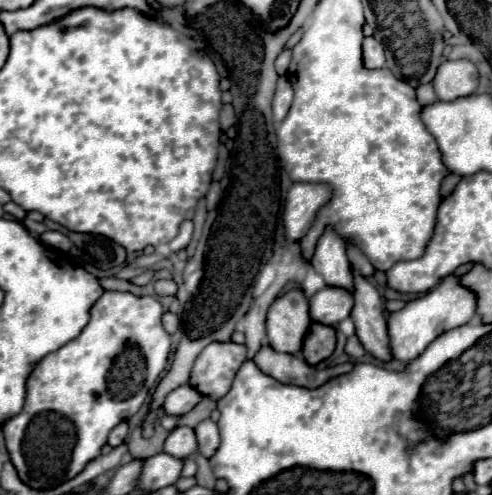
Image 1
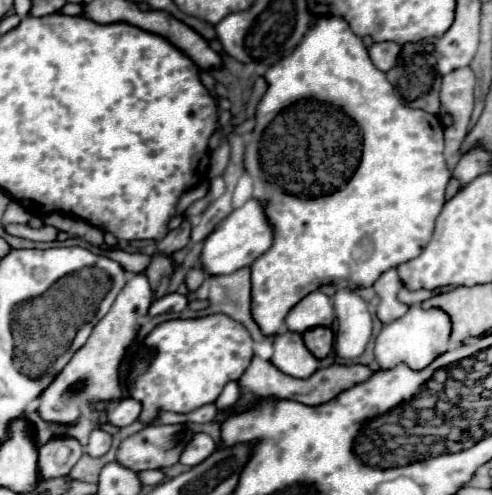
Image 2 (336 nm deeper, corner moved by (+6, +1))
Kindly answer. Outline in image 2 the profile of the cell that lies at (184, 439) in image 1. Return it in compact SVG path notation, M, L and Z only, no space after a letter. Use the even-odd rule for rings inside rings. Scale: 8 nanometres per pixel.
M195 433L193 439L191 439L191 441L187 443L187 447L183 449L179 463L193 467L193 465L205 461L215 449L217 449L217 443L215 443L209 435L205 435L205 433Z

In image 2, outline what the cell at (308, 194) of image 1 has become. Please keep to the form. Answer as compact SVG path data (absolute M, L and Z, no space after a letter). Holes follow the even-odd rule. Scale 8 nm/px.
M249 199L243 207L235 209L225 221L221 221L215 231L205 239L201 251L201 267L209 275L227 275L241 267L249 267L257 257L261 257L273 245L273 227L265 215L265 207L257 199Z

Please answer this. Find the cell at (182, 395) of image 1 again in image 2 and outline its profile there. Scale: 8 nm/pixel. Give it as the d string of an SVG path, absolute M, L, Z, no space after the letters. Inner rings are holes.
M131 397L123 399L121 403L117 403L117 405L107 413L109 423L115 425L115 427L127 427L127 425L131 425L133 421L137 421L139 415L141 415L141 403L135 401L135 399L131 399Z

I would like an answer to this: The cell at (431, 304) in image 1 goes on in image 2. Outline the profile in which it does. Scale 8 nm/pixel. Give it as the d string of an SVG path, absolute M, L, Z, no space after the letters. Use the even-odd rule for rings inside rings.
M411 305L403 317L381 329L375 339L375 359L381 369L389 369L399 363L407 363L411 369L425 369L435 357L449 349L449 335L451 319L443 309L423 309L419 305Z

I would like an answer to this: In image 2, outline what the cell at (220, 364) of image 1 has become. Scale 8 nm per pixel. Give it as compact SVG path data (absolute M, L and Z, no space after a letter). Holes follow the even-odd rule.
M223 313L201 319L171 319L155 327L145 345L155 349L155 357L137 365L131 397L141 401L141 421L155 419L157 409L173 413L191 413L207 403L215 403L227 381L237 381L253 357L253 339L241 323Z

